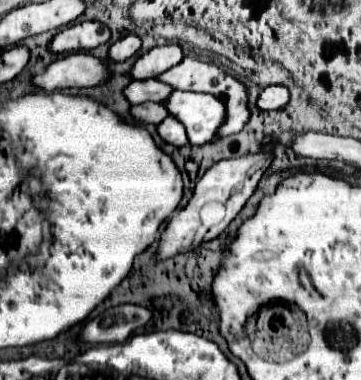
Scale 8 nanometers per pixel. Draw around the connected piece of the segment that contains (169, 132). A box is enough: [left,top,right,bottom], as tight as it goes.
[158,116,188,146]

